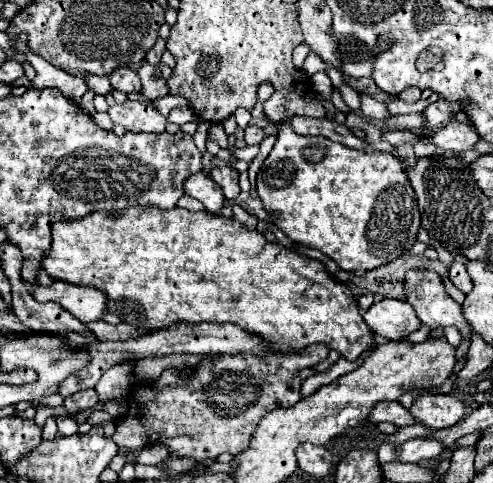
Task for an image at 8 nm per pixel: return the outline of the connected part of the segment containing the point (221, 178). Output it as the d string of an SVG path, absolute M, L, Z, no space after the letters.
M220 166L220 168L212 168L210 170L212 180L222 188L224 196L228 200L234 200L240 194L240 186L238 186L238 170L232 166Z

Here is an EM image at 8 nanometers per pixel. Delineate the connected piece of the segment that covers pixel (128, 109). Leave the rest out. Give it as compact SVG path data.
M130 98L122 104L112 104L108 116L114 124L120 124L130 132L164 132L166 126L166 118L156 108Z

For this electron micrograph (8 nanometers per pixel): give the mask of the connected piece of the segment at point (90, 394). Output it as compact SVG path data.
M84 390L84 392L76 392L74 396L66 398L64 406L68 408L70 414L78 414L78 412L82 412L86 408L94 408L96 402L98 402L96 390Z

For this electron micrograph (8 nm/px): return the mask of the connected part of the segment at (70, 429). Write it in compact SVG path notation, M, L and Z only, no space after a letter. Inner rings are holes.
M58 416L58 418L56 418L56 424L58 424L58 432L60 432L62 436L72 436L72 434L78 432L78 424L76 424L72 418L62 418L62 416Z

